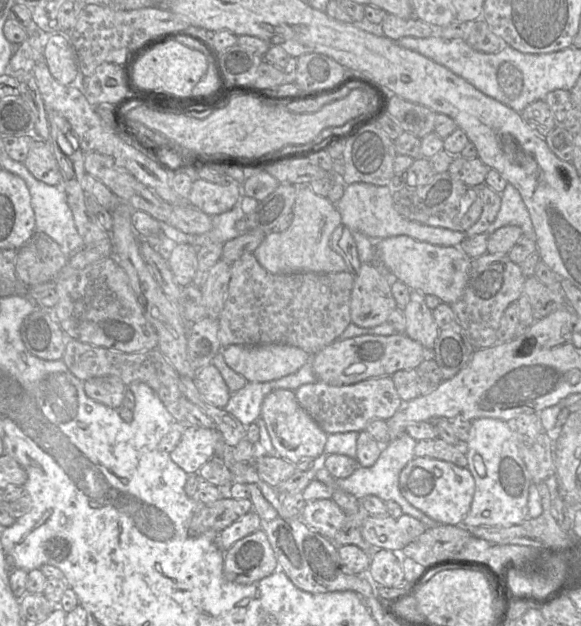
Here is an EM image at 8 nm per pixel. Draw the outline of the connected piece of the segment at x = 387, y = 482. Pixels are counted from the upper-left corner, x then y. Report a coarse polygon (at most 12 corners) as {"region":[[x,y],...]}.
{"region":[[405,432],[383,445],[373,465],[337,479],[357,499],[394,501],[426,527],[439,523],[412,506],[399,475],[415,457]]}

